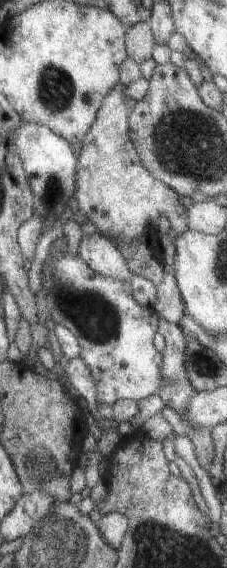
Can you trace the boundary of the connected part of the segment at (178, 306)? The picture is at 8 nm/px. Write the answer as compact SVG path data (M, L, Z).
M168 269L157 285L156 297L150 308L157 319L173 324L177 324L185 313L174 276L168 273Z

